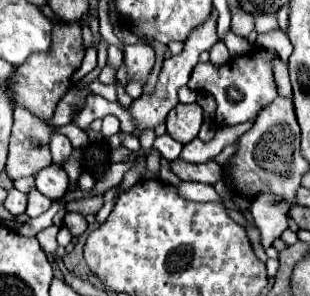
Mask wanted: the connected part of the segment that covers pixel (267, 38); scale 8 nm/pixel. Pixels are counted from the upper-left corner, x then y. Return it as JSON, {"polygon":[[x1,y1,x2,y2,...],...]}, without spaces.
{"polygon":[[280,29,258,35,256,47,260,47,260,49,274,49,280,55,282,61,286,61,290,57,290,53,292,53,292,43,288,41,288,35,284,31,280,31]]}

